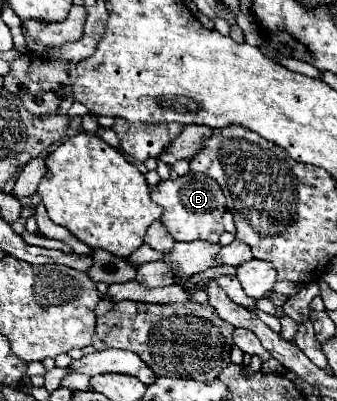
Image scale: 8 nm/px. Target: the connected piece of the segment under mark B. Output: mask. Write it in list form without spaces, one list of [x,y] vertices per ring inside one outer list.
[[[194,173],[194,175],[184,175],[178,179],[160,181],[152,189],[150,199],[164,209],[160,221],[164,223],[164,227],[176,241],[202,239],[208,243],[218,243],[220,235],[224,233],[224,225],[222,225],[222,213],[226,211],[224,195],[218,183],[210,179],[208,175]]]

